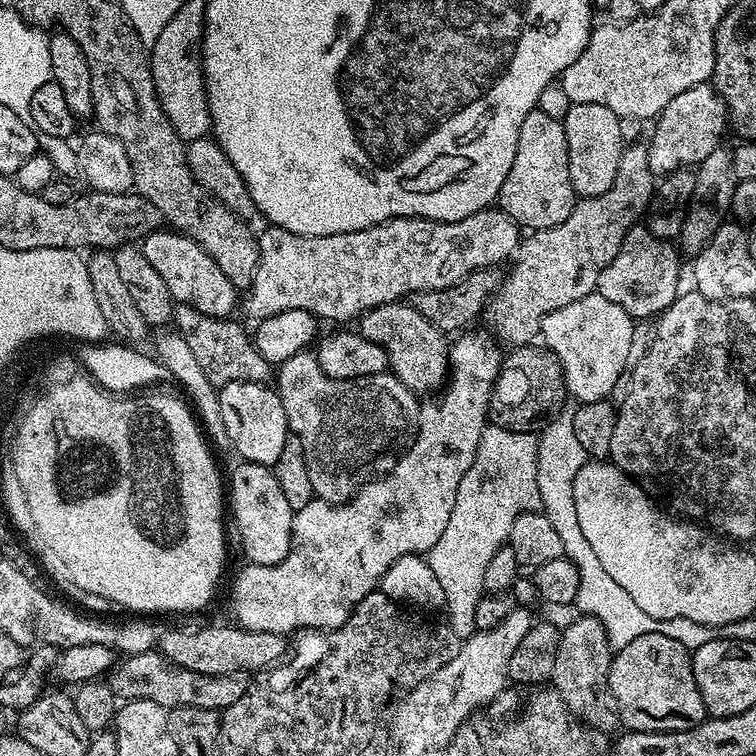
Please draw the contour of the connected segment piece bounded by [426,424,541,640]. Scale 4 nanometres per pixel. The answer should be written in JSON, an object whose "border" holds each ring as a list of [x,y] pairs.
{"border":[[[493,424],[485,425],[482,438],[479,439],[478,450],[475,452],[474,462],[459,482],[446,529],[426,554],[428,565],[442,588],[444,611],[446,610],[448,614],[446,622],[461,640],[468,639],[477,631],[476,608],[485,593],[484,580],[487,563],[500,548],[505,547],[514,518],[524,512],[541,509],[537,476],[537,442],[535,433],[508,431]]]}

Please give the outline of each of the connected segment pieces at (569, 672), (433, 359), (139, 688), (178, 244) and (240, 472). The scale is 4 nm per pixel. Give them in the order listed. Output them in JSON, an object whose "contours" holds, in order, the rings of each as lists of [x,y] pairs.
{"contours":[[[[583,614],[575,618],[577,620],[563,625],[558,650],[554,654],[554,670],[550,684],[577,720],[581,720],[586,727],[594,729],[595,732],[612,734],[618,728],[616,703],[608,681],[614,649],[608,645],[606,630],[602,622],[598,622],[598,618]]],[[[397,302],[371,308],[359,317],[358,331],[370,342],[382,346],[388,355],[388,368],[392,375],[397,376],[412,392],[432,394],[447,381],[450,375],[449,341],[445,333],[439,332],[411,303]]],[[[153,650],[137,656],[124,656],[110,673],[112,691],[121,701],[145,700],[158,702],[163,708],[181,708],[182,706],[198,706],[202,710],[220,712],[234,706],[242,694],[246,694],[250,683],[249,673],[234,670],[226,674],[198,674],[194,670],[186,670],[182,666],[172,664],[163,652]]],[[[157,230],[144,237],[142,247],[146,259],[154,270],[158,270],[162,282],[166,282],[166,290],[170,290],[176,304],[185,304],[202,314],[210,314],[214,318],[228,318],[238,308],[238,289],[222,274],[218,262],[191,240],[175,230]]],[[[237,463],[230,484],[230,520],[236,523],[244,560],[250,564],[274,566],[285,560],[292,550],[294,509],[278,487],[278,478],[267,464]]]]}

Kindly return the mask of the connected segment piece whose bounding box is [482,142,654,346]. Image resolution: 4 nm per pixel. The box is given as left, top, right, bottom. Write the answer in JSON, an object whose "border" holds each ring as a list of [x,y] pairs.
{"border":[[[640,142],[629,143],[618,166],[614,186],[610,186],[606,194],[577,199],[566,222],[535,229],[523,237],[514,256],[516,265],[506,272],[496,293],[484,305],[483,327],[501,345],[531,345],[535,341],[532,339],[540,336],[546,314],[596,291],[598,274],[610,266],[614,254],[618,254],[622,246],[622,238],[626,238],[631,228],[637,227],[639,220],[636,219],[649,211],[653,191],[654,177],[647,147]]]}

